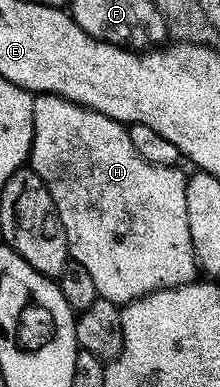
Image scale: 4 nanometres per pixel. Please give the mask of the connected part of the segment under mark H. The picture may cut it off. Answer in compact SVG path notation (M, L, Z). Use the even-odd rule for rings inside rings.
M37 95L34 99L34 138L30 153L30 166L36 171L38 178L42 178L46 190L50 190L50 198L54 198L54 206L58 210L58 218L62 222L62 230L66 230L69 257L75 263L86 266L99 299L109 300L123 306L156 291L157 288L177 288L183 284L191 284L197 279L198 265L190 236L190 222L186 220L186 186L188 182L185 173L180 173L181 169L176 166L167 168L146 162L146 158L142 158L142 154L138 154L138 150L134 150L134 142L130 142L127 127L120 121L101 112L95 112L92 108L83 108L80 104L63 100L61 96Z

